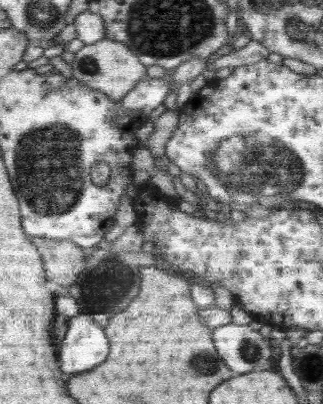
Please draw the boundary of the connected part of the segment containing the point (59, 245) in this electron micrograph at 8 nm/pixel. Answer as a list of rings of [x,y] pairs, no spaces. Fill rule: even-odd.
[[[31,238],[31,242],[37,247],[39,254],[43,257],[46,265],[47,280],[57,282],[58,286],[73,286],[81,274],[85,271],[88,260],[86,251],[82,246],[77,246],[71,241],[56,241],[52,238]]]

